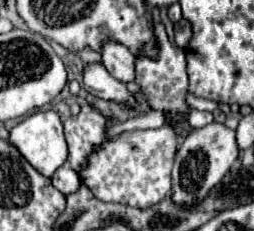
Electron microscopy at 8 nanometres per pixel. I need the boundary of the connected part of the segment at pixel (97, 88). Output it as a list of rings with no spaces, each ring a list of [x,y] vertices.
[[[91,64],[91,66],[85,66],[85,72],[83,72],[83,88],[87,92],[91,92],[93,96],[97,98],[103,98],[103,100],[111,100],[111,102],[117,102],[117,104],[123,104],[127,108],[135,108],[137,102],[135,98],[131,96],[131,92],[125,88],[123,82],[115,80],[103,64]]]

